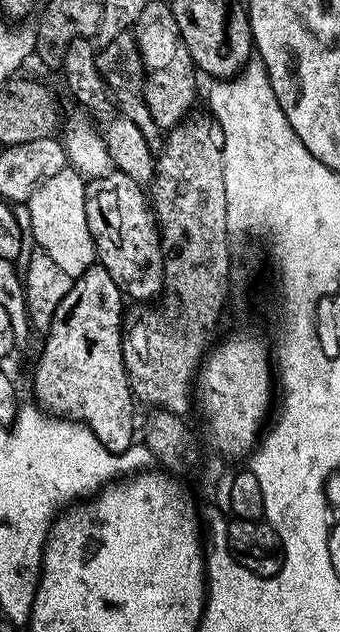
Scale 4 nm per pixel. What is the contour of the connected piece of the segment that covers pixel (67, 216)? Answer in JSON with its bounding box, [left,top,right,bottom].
[27,166,96,279]

